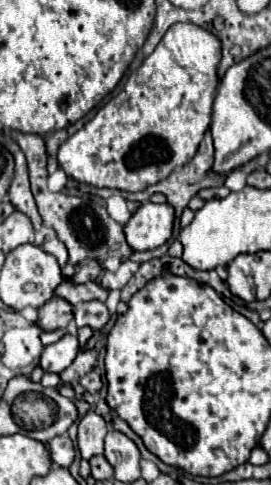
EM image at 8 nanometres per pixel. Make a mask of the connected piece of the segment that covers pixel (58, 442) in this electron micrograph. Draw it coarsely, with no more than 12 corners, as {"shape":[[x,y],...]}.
{"shape":[[68,433],[48,443],[52,461],[68,467],[74,461],[74,445]]}

